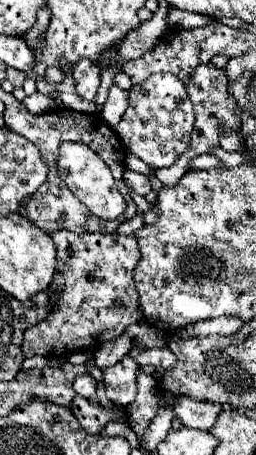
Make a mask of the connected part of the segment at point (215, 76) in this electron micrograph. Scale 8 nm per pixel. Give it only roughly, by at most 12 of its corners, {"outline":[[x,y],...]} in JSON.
{"outline":[[200,65],[188,81],[196,123],[182,157],[156,169],[176,187],[188,161],[218,145],[218,127],[240,127],[224,69]]}

